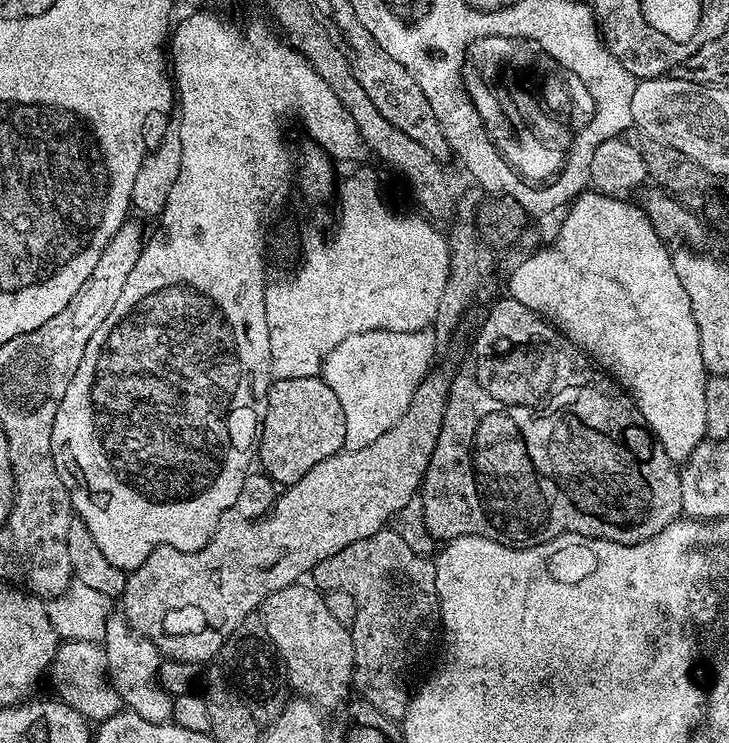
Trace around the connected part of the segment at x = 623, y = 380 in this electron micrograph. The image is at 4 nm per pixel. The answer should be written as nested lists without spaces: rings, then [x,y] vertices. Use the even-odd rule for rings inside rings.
[[[585,190],[572,201],[570,207],[563,213],[564,221],[556,232],[549,248],[540,248],[533,256],[528,256],[512,272],[508,280],[511,299],[522,302],[530,310],[534,310],[540,317],[554,327],[560,329],[597,368],[608,373],[638,406],[642,418],[646,418],[648,428],[662,442],[662,450],[670,454],[670,458],[677,462],[688,459],[688,455],[697,448],[708,436],[706,430],[706,386],[708,376],[702,362],[702,346],[698,342],[698,326],[694,322],[694,314],[690,310],[690,298],[686,290],[682,290],[682,282],[678,282],[678,274],[674,274],[674,262],[669,245],[660,239],[654,230],[648,215],[644,213],[639,203],[631,204],[631,199],[619,196],[606,196],[603,192]]]

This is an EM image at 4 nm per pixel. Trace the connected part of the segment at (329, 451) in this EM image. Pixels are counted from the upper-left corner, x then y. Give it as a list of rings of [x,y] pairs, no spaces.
[[[320,376],[310,378],[273,379],[268,385],[268,405],[264,415],[264,424],[260,428],[258,441],[258,464],[263,473],[280,486],[298,482],[306,470],[318,466],[326,458],[344,448],[346,438],[346,414],[342,414],[342,402],[338,402],[338,394],[330,390],[330,386]]]

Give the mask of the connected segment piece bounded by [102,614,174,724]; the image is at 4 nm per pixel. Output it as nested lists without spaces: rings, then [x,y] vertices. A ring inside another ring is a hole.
[[[113,614],[108,617],[108,625],[102,637],[102,647],[108,663],[108,679],[114,690],[122,698],[124,708],[138,714],[155,724],[172,720],[173,697],[160,685],[160,666],[162,657],[154,646],[129,626],[123,615]]]

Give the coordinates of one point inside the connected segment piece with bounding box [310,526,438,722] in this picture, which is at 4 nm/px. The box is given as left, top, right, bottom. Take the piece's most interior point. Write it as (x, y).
(394, 588)

